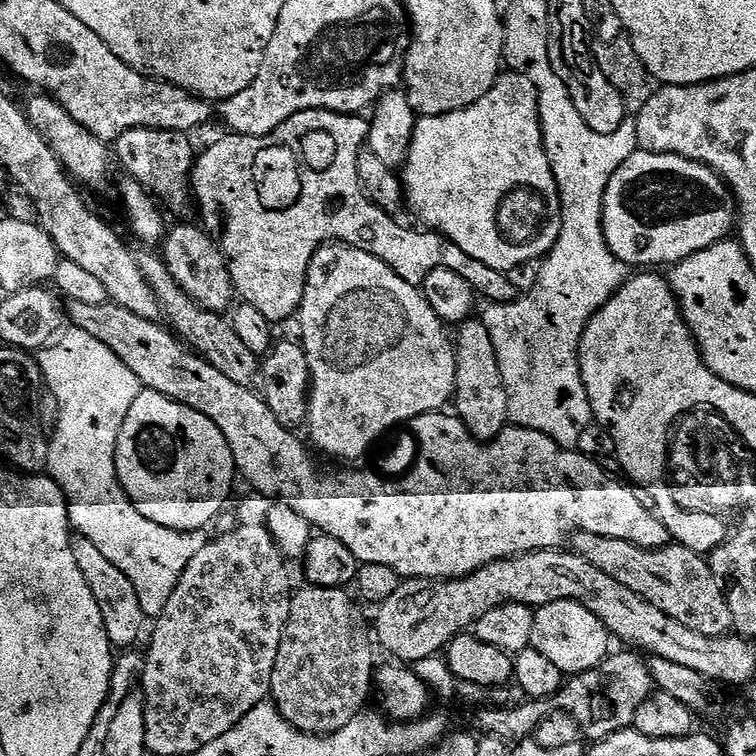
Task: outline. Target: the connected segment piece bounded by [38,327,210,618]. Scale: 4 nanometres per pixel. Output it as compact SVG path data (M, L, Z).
M73 327L39 349L38 363L43 383L47 391L52 391L60 411L56 433L51 433L48 442L46 472L68 499L68 522L134 582L145 617L158 617L166 610L166 602L170 602L170 594L174 594L186 566L208 544L210 536L202 528L179 532L150 522L120 485L116 473L118 434L142 390L141 382L110 346L90 338L86 330Z

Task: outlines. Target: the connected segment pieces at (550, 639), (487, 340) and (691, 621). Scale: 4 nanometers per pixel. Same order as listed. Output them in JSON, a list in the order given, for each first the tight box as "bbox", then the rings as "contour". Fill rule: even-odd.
[{"bbox":[531,600,610,674],"contour":[[[573,600],[550,602],[546,606],[535,609],[534,634],[531,647],[538,650],[538,654],[550,658],[558,670],[565,674],[579,674],[597,668],[610,655],[608,640],[610,633],[604,625],[586,606]]]},{"bbox":[454,319,509,442],"contour":[[[483,319],[464,321],[454,332],[456,349],[456,390],[454,393],[455,415],[481,442],[495,442],[504,429],[509,427],[506,386],[502,382],[502,370],[498,366],[498,354],[494,354],[494,342]]]},{"bbox":[570,532,733,636],"contour":[[[577,532],[570,546],[576,555],[598,566],[602,574],[610,574],[630,586],[634,594],[646,598],[658,610],[670,614],[682,626],[707,636],[726,636],[733,631],[733,615],[723,583],[713,573],[711,563],[698,552],[677,544],[662,549],[644,549],[624,540],[606,538],[604,535]]]}]

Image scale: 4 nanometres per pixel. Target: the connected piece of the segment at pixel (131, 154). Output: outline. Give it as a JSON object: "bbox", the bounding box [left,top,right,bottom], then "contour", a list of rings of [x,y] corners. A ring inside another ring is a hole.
{"bbox":[114,128,198,213],"contour":[[[135,128],[134,130],[126,130],[126,134],[122,134],[115,140],[114,156],[118,161],[119,167],[121,164],[128,171],[127,175],[131,179],[137,180],[143,188],[147,188],[169,213],[171,213],[170,211],[184,212],[188,207],[193,207],[194,204],[192,166],[196,163],[198,155],[197,149],[192,149],[192,144],[188,140],[191,139],[183,132],[171,132],[161,128]]]}

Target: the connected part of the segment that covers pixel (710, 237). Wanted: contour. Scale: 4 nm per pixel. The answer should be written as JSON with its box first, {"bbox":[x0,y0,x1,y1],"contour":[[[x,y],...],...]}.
{"bbox":[604,150,738,266],"contour":[[[637,150],[634,154],[630,154],[630,158],[626,158],[626,162],[622,162],[622,166],[618,166],[618,170],[610,178],[610,186],[606,186],[606,194],[604,195],[604,233],[606,234],[606,242],[610,246],[612,253],[622,263],[629,266],[635,266],[635,264],[665,264],[665,266],[677,264],[679,260],[690,258],[690,254],[694,254],[698,250],[706,250],[710,246],[717,244],[719,240],[729,239],[733,235],[737,224],[738,205],[736,197],[732,195],[732,189],[728,187],[727,180],[722,179],[715,170],[708,167],[707,164],[701,164],[698,160],[682,158],[674,154],[658,154],[657,152]]]}

